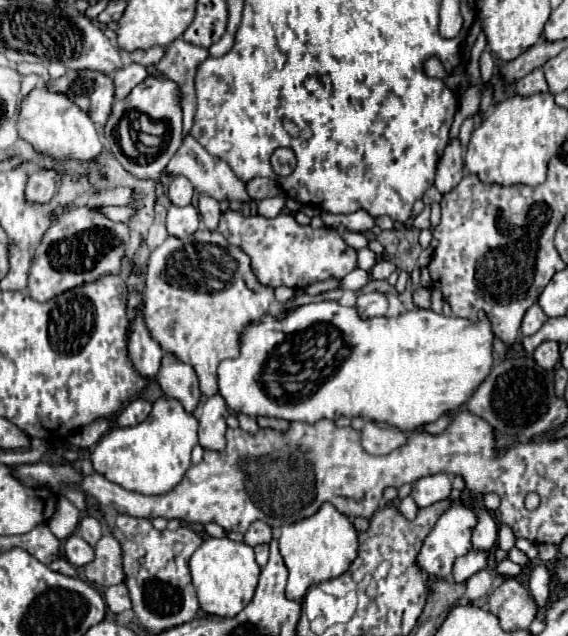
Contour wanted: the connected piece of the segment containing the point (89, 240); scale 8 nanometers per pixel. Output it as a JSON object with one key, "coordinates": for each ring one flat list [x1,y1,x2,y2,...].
{"coordinates":[[86,206,64,212,42,236,28,272,28,296,36,302,46,302,82,282,98,280,104,274,118,274,120,262,126,256,126,240,130,230,124,222,112,222,100,212]]}

